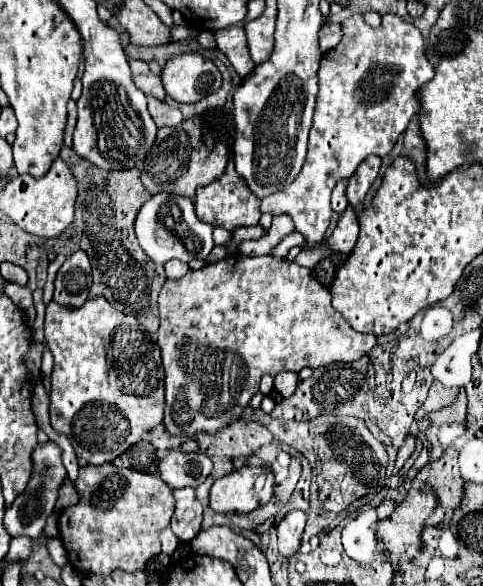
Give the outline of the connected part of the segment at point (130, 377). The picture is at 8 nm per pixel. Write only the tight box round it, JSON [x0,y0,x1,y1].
[45,297,165,467]

